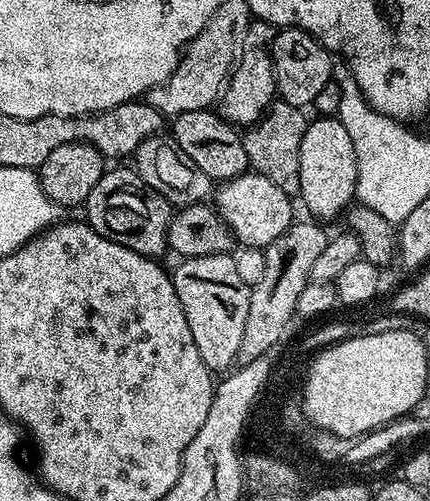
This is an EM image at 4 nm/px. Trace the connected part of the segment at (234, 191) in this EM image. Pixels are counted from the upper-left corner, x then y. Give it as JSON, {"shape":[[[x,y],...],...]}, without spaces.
{"shape":[[[253,170],[241,172],[231,180],[221,181],[212,196],[213,207],[218,209],[218,217],[233,232],[235,241],[239,245],[247,244],[258,250],[264,250],[272,242],[276,242],[276,238],[280,238],[280,234],[284,234],[284,230],[295,223],[294,203],[289,194],[276,186],[276,182],[268,182],[268,178]]]}

